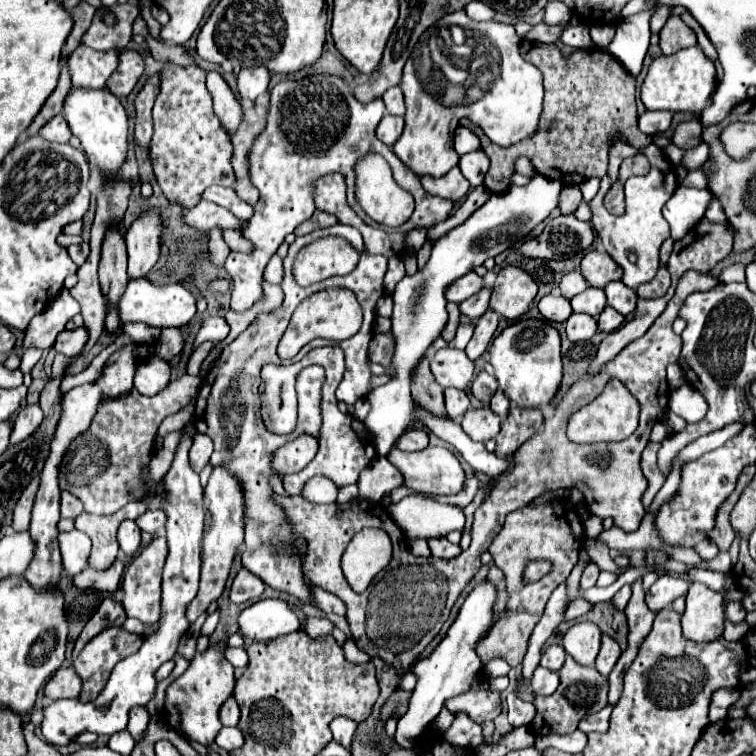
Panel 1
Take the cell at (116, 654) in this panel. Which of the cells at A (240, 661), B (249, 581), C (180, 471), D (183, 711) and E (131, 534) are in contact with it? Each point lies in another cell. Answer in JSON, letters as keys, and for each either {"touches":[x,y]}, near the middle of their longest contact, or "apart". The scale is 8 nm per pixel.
{"A":"apart","B":"apart","C":{"touches":[111,673]},"D":"apart","E":"apart"}

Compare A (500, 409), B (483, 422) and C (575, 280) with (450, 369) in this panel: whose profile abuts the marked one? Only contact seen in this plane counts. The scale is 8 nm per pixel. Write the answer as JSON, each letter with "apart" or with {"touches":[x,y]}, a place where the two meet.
{"A":"apart","B":"apart","C":"apart"}

